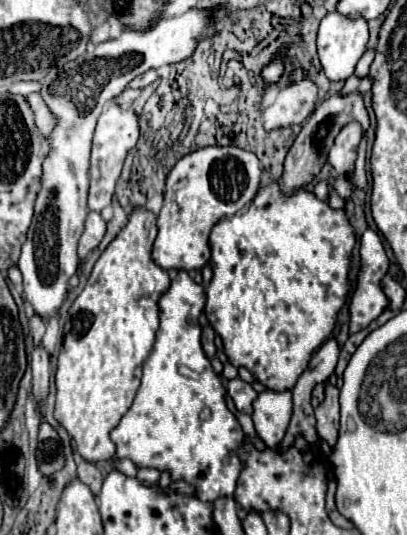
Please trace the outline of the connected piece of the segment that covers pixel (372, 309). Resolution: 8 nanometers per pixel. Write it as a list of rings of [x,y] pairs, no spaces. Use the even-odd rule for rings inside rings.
[[[366,229],[360,237],[360,271],[356,277],[356,289],[350,295],[350,303],[348,303],[348,331],[350,333],[358,333],[360,329],[364,329],[370,321],[374,321],[386,307],[388,307],[388,297],[382,291],[382,277],[388,273],[388,257],[384,251],[384,245],[378,237],[376,231]]]

